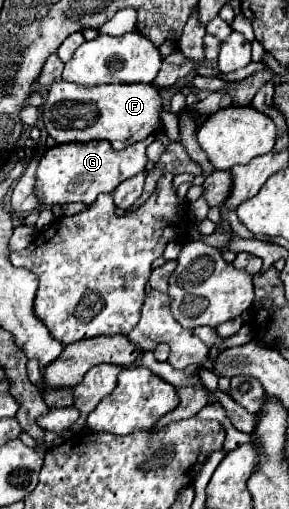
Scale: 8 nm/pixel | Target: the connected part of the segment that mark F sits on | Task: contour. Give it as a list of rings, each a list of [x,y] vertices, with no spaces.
[[[59,80],[51,84],[49,94],[45,98],[43,106],[43,122],[51,138],[61,142],[91,142],[91,140],[107,140],[115,150],[123,150],[131,146],[133,142],[145,140],[151,134],[157,134],[163,130],[161,122],[161,94],[155,86],[145,84],[103,84],[103,86],[79,86],[65,80]]]

